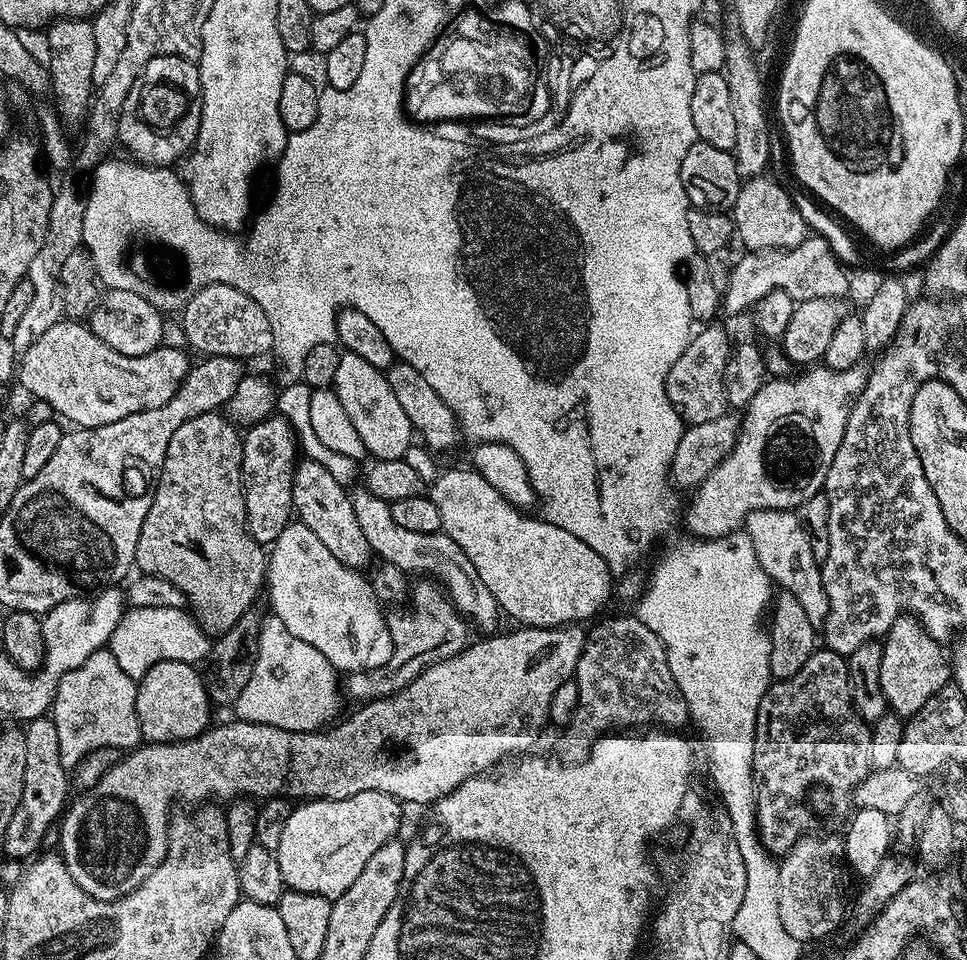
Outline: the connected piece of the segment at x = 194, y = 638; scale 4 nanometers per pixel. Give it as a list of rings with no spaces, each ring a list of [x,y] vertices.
[[[129,607],[118,622],[110,641],[110,650],[114,654],[114,658],[118,658],[118,666],[122,666],[126,670],[126,674],[130,674],[133,678],[144,676],[155,663],[163,660],[203,661],[208,656],[209,649],[209,633],[205,632],[184,608]]]

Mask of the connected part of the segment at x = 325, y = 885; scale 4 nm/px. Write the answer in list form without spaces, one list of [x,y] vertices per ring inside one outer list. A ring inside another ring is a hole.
[[[378,790],[350,798],[297,803],[282,826],[282,838],[274,850],[285,885],[291,891],[318,894],[333,902],[346,894],[374,852],[397,835],[400,808],[401,801]]]

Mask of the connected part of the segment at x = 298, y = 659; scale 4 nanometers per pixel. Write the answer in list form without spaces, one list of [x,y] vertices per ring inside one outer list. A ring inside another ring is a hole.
[[[269,615],[260,628],[253,676],[234,705],[235,715],[246,722],[274,726],[291,732],[315,732],[331,725],[340,708],[342,684],[336,681],[338,669],[310,642],[294,638],[286,626]]]

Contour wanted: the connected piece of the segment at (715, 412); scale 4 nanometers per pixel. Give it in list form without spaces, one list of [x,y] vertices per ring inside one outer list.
[[[704,326],[704,328],[695,333],[692,339],[688,341],[686,350],[682,350],[682,358],[670,366],[670,374],[666,378],[664,388],[668,391],[668,401],[676,409],[681,421],[688,424],[701,424],[702,422],[714,422],[714,418],[722,418],[729,411],[730,397],[724,391],[724,378],[728,370],[728,357],[733,355],[733,341],[728,341],[728,336],[716,326]]]

